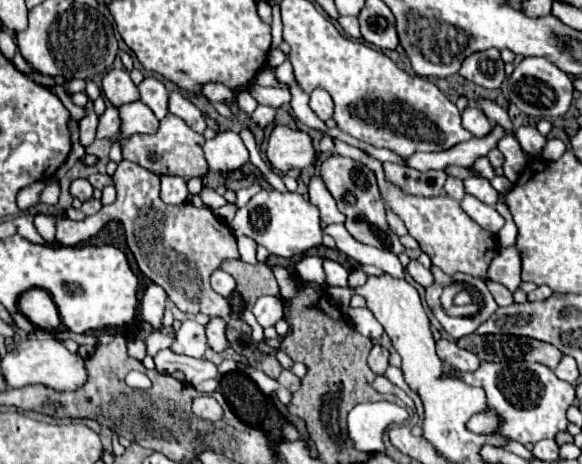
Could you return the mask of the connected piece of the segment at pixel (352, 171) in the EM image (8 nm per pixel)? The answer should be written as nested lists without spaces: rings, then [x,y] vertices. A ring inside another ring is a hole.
[[[330,155],[322,167],[320,167],[320,177],[326,183],[328,191],[332,193],[332,197],[338,203],[338,209],[342,215],[346,215],[346,229],[348,233],[364,243],[364,245],[372,245],[376,249],[382,251],[392,251],[396,255],[400,255],[404,251],[402,243],[398,241],[398,235],[394,235],[386,223],[386,211],[384,211],[384,201],[380,197],[378,185],[376,185],[376,177],[374,173],[364,167],[362,163],[356,163],[348,157],[340,157],[340,155]]]

